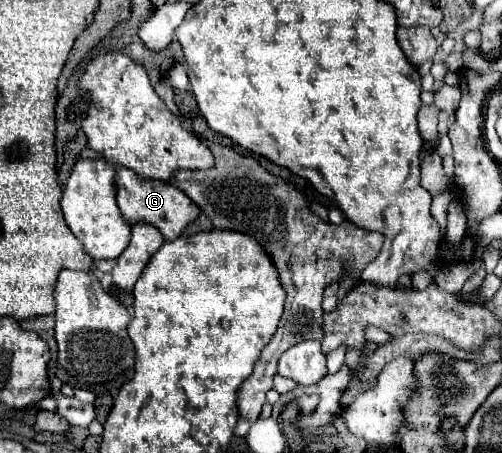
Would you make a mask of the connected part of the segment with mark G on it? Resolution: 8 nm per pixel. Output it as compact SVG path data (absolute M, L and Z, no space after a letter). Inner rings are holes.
M116 167L116 201L122 215L130 223L150 223L160 229L166 241L174 241L176 237L180 237L184 227L200 215L200 209L188 199L184 191L174 185L168 185L166 181L142 181L128 167Z

